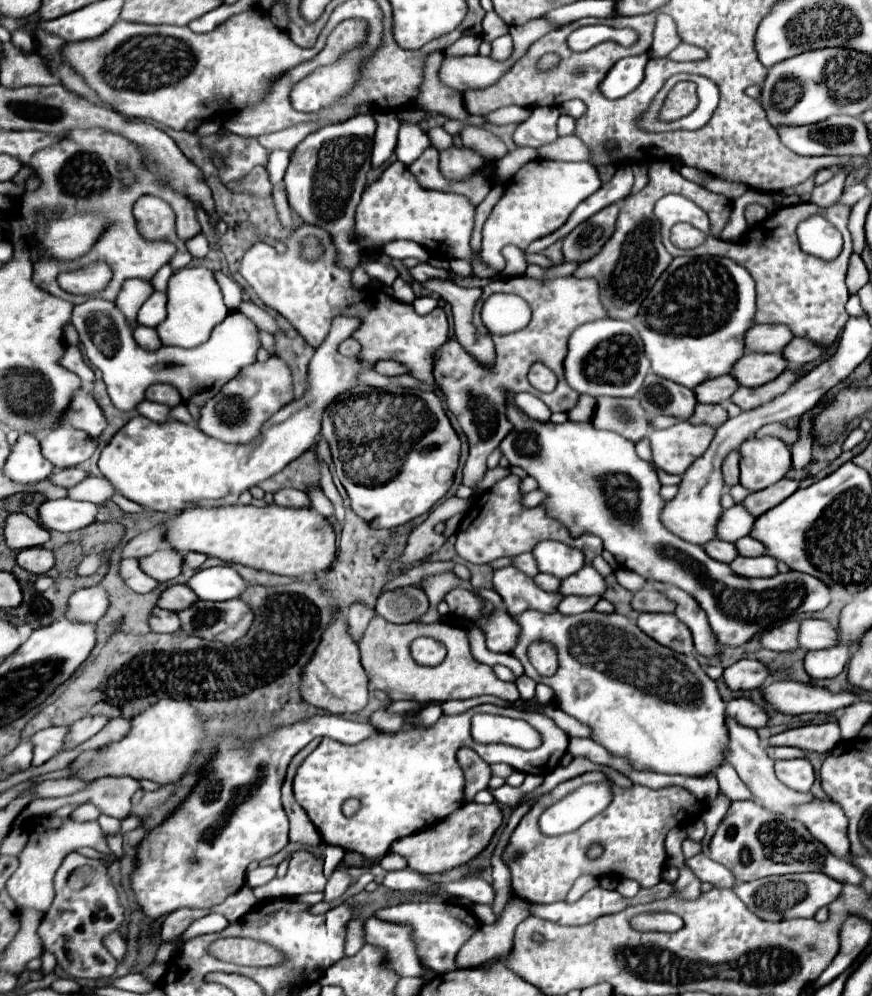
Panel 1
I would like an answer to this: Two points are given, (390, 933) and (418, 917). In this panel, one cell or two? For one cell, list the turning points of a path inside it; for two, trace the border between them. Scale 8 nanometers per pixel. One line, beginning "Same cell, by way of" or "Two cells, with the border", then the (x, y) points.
Two cells, with the border (375, 915), (375, 917), (391, 923), (411, 924), (413, 939), (417, 943), (417, 953), (422, 965)

